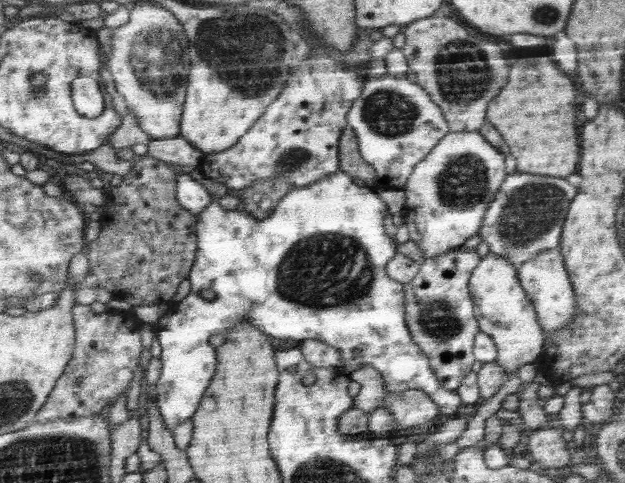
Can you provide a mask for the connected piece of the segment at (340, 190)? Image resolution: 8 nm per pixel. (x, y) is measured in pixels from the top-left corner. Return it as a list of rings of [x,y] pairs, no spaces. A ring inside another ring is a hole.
[[[339,170],[337,173],[332,174],[330,177],[323,178],[321,181],[314,182],[314,185],[308,185],[303,188],[290,189],[283,198],[276,204],[276,207],[270,213],[270,216],[263,219],[257,219],[254,215],[247,214],[246,210],[241,207],[233,210],[227,210],[221,203],[215,199],[206,209],[203,209],[198,214],[197,222],[197,237],[198,237],[198,252],[197,260],[193,272],[190,274],[188,280],[192,284],[191,293],[185,297],[178,304],[178,308],[169,309],[165,315],[155,324],[157,336],[163,348],[163,353],[160,359],[163,362],[162,374],[159,382],[155,386],[155,393],[157,393],[157,402],[161,414],[165,418],[165,424],[171,432],[175,432],[180,424],[185,420],[190,420],[195,417],[199,406],[201,405],[202,398],[205,396],[206,391],[209,389],[210,382],[214,378],[217,370],[217,351],[210,343],[210,338],[216,334],[230,332],[231,329],[243,323],[253,323],[259,330],[262,330],[269,337],[279,339],[293,339],[293,340],[320,340],[326,342],[329,346],[337,348],[341,353],[342,360],[340,368],[350,374],[351,371],[361,369],[362,366],[371,365],[375,370],[381,371],[386,388],[394,392],[403,392],[407,390],[421,390],[426,391],[431,399],[442,408],[443,415],[449,416],[457,413],[458,408],[462,404],[462,396],[459,396],[457,390],[447,391],[442,388],[440,382],[437,380],[433,369],[430,367],[429,359],[426,354],[420,351],[416,342],[413,342],[405,318],[405,305],[404,305],[404,288],[402,282],[397,282],[392,279],[387,273],[387,266],[389,262],[397,254],[397,243],[389,238],[386,233],[384,220],[385,220],[385,202],[376,192],[371,192],[371,188],[359,188],[357,184],[351,182],[351,175]],[[203,290],[211,290],[215,292],[215,298],[207,300],[203,298],[201,292]]]

